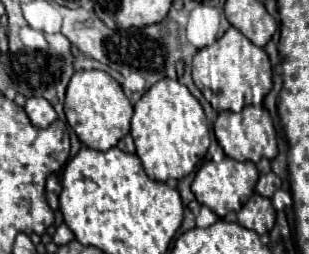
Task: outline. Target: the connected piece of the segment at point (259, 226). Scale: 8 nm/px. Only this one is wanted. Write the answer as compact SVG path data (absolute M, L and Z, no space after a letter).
M254 193L243 204L243 210L239 210L237 216L241 226L247 226L249 230L255 230L257 234L265 234L274 227L276 211L270 199Z

